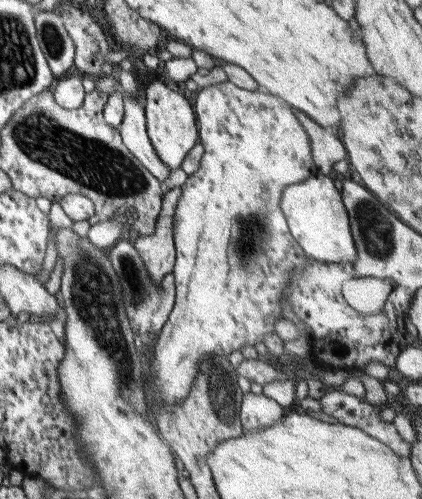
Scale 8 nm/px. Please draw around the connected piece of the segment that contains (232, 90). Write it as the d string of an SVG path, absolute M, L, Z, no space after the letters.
M228 80L198 89L197 92L198 97L196 97L196 103L194 103L193 108L197 121L199 142L203 145L204 154L202 155L199 168L192 175L189 175L186 183L180 187L183 193L181 193L174 214L176 261L173 274L175 275L175 304L167 322L161 329L160 335L154 341L154 347L152 347L154 351L149 353L149 360L152 361L150 364L151 373L148 373L147 376L144 375L144 381L146 385L150 385L154 389L154 397L158 399L158 403L165 403L166 405L181 403L189 396L189 389L193 387L193 383L199 374L200 362L204 362L211 355L228 357L232 351L240 350L246 345L254 346L256 343L262 342L264 335L275 333L274 323L283 317L282 303L284 303L286 298L284 287L298 271L303 271L307 264L307 255L289 231L284 212L280 209L281 197L287 185L302 183L311 175L319 173L319 169L314 165L314 159L312 159L310 136L307 135L304 127L300 125L296 115L292 113L292 108L280 97L271 95L261 89L246 90L237 87Z

